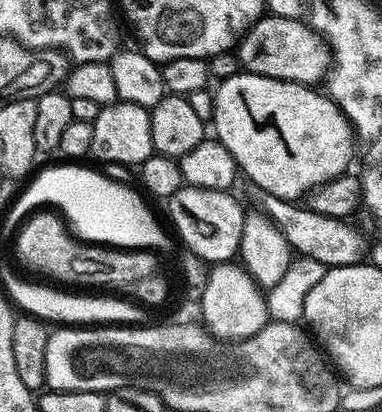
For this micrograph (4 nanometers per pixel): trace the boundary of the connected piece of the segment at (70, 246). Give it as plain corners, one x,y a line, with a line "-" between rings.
38,210
33,213
17,229
16,232
16,239
18,238
18,256
20,259
23,260
24,263
27,264
28,267
31,268
34,272
39,272
39,277
45,278
47,281
53,282
55,285
58,286
66,286
62,284
111,284
112,287
116,288
114,290
122,290
126,283
135,281
138,278
144,278
145,276
149,276
150,273
153,273
155,271
156,266
154,266
154,260
149,251
146,250
131,250
129,248
117,248
117,247
109,247
109,246
103,246
101,244
97,243
86,243
85,240
81,240
74,234
74,232
71,231
69,227
64,223
63,217
61,215
55,214
53,211
50,210

